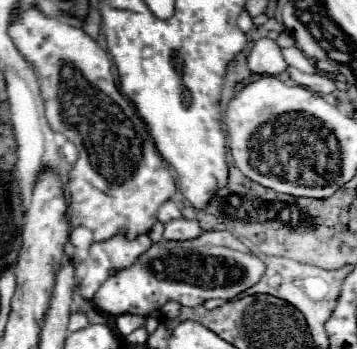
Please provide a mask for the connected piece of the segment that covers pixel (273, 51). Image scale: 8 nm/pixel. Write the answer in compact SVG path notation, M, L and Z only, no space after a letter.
M259 38L247 58L249 70L257 74L281 74L287 68L287 62L281 54L281 48L271 38Z

